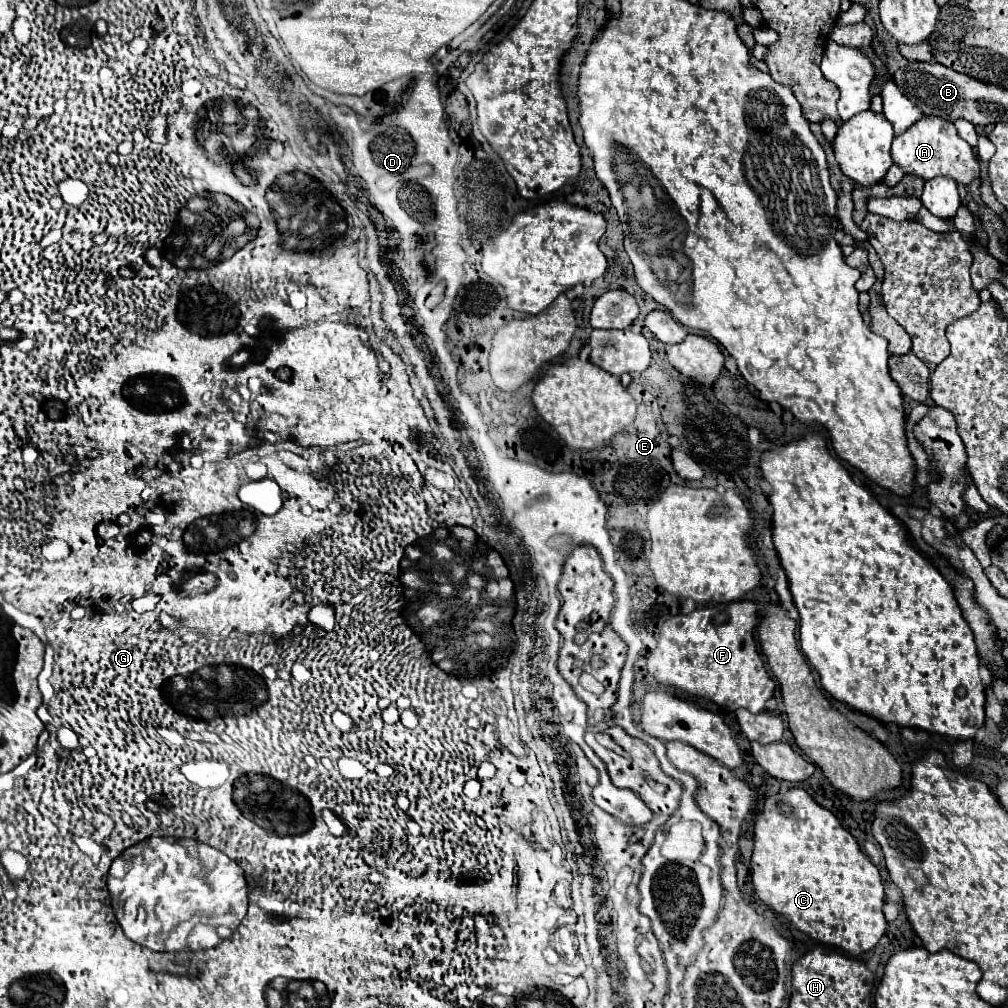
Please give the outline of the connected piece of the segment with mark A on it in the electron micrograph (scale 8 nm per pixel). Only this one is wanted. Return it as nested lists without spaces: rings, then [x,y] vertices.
[[[924,116],[906,132],[894,136],[892,160],[902,168],[904,174],[912,174],[922,180],[930,180],[934,176],[950,176],[958,184],[968,186],[980,174],[980,164],[976,162],[970,144],[956,134],[956,128],[950,120],[942,120],[938,116]]]

